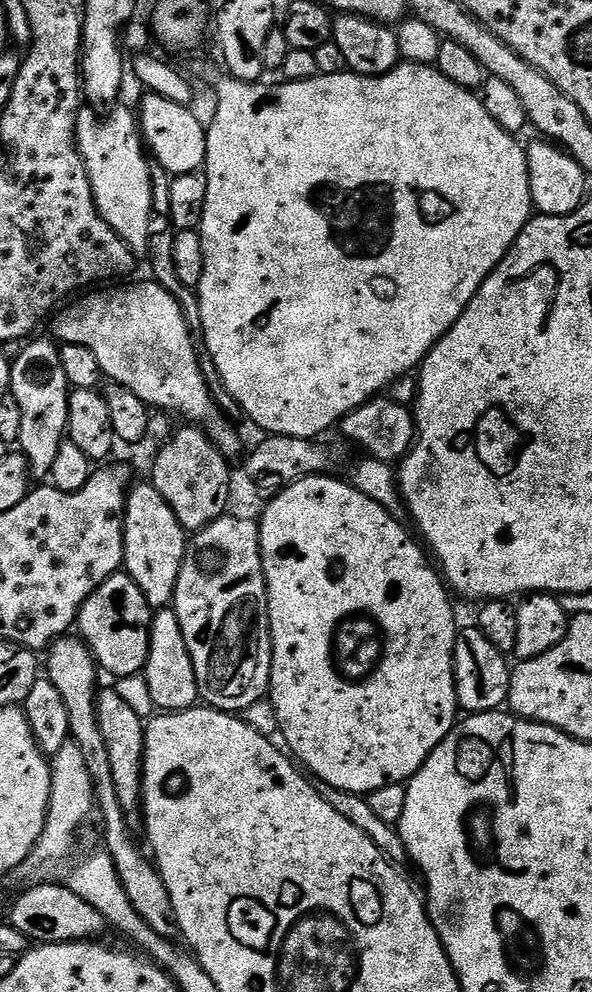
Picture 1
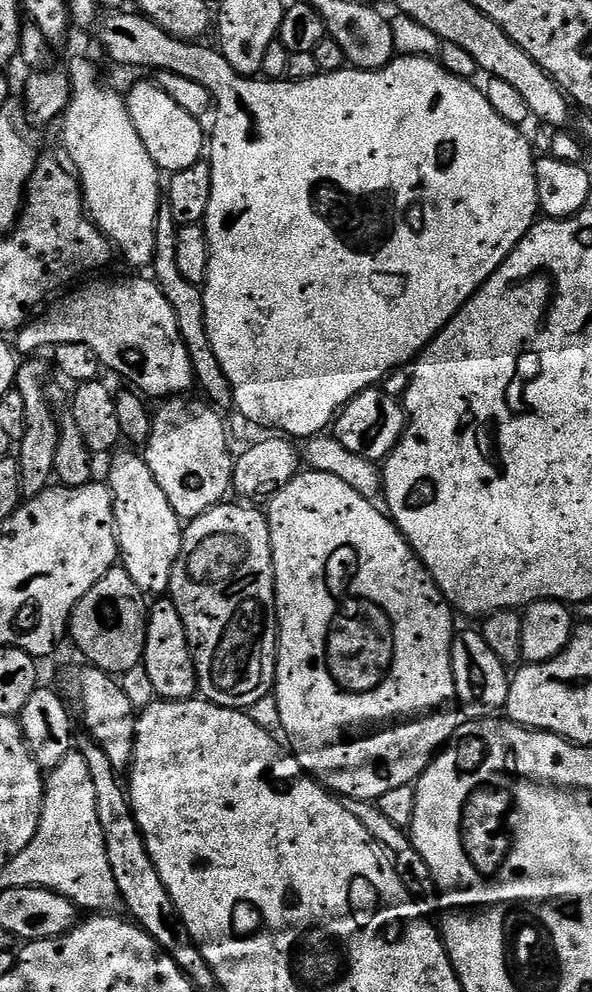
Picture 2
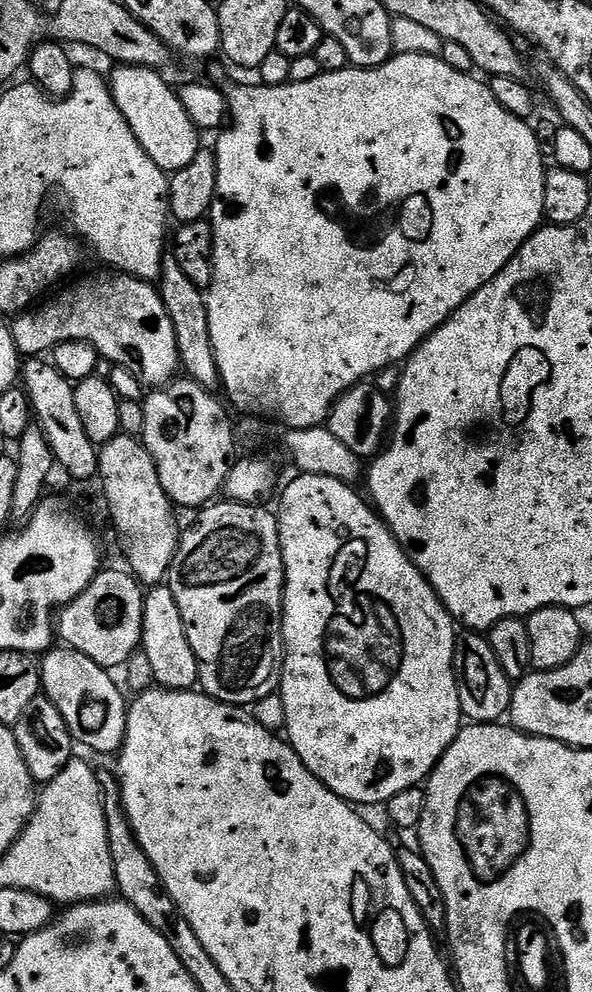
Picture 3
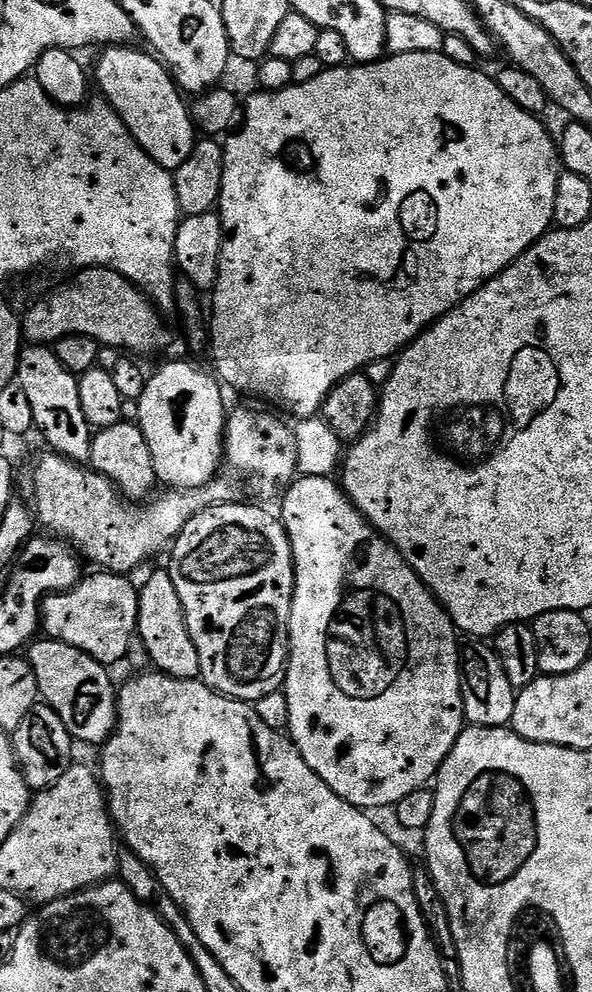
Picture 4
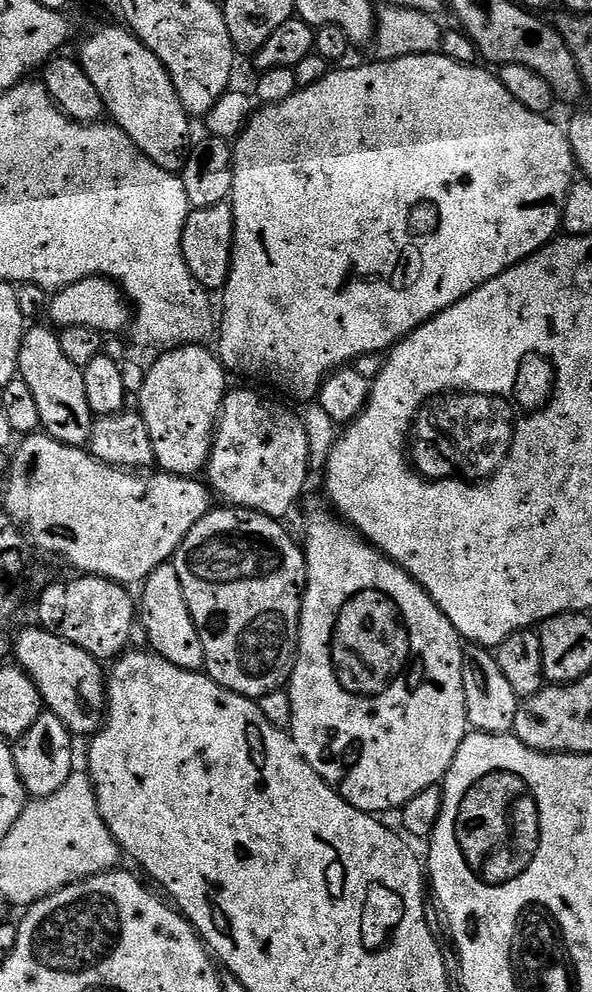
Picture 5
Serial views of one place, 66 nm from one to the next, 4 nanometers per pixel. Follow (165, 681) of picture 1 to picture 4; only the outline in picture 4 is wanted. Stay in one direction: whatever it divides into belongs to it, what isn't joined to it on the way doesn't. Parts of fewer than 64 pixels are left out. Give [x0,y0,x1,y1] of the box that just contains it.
[136,570,200,679]

